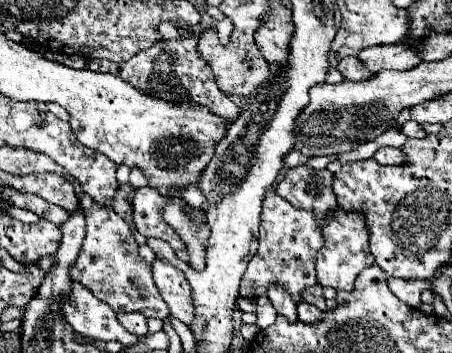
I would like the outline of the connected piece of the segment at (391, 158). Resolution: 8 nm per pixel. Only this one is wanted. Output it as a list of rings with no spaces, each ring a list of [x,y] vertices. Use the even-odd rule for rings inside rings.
[[[380,148],[376,154],[374,154],[376,162],[378,164],[384,164],[384,166],[396,166],[396,164],[406,164],[404,160],[404,154],[400,148]]]

